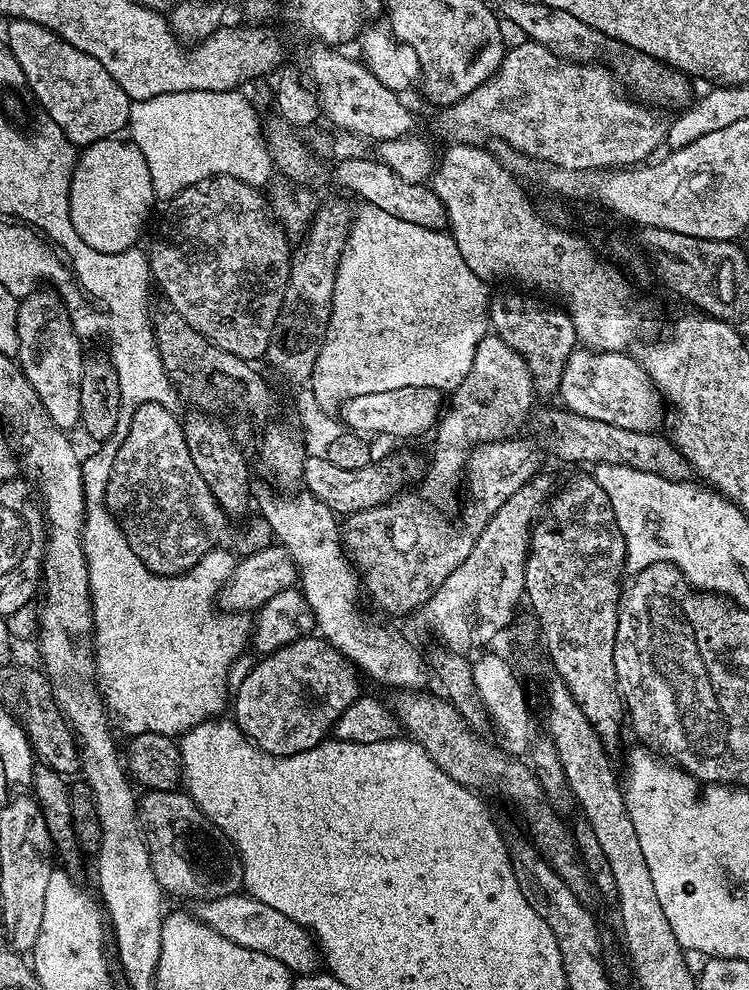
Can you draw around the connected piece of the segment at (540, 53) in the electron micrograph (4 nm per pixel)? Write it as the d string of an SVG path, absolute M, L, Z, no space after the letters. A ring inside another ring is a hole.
M533 42L508 48L495 76L487 84L478 86L478 90L466 94L466 98L451 110L445 111L448 113L444 116L444 124L448 128L456 127L460 132L476 132L485 128L491 139L501 139L530 158L569 170L617 170L643 165L649 159L647 156L659 144L665 143L666 120L651 112L656 111L651 107L643 108L643 103L632 98L627 100L616 89L615 78L599 66L596 62L573 63Z

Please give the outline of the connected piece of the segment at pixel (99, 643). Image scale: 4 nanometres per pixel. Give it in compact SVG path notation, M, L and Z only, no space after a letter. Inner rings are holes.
M100 446L97 452L92 452L87 457L83 457L80 469L82 470L82 486L84 487L84 525L80 530L80 546L84 551L84 558L86 560L86 566L88 567L88 586L94 586L92 592L92 602L100 602L100 608L98 608L98 620L100 625L94 629L94 635L91 637L90 644L94 649L94 672L98 677L100 676L99 687L102 689L103 699L106 701L107 707L110 709L111 715L120 719L122 727L128 731L128 734L137 736L138 734L146 734L147 732L153 732L154 734L162 734L163 736L171 736L173 738L179 737L181 734L189 732L194 726L198 726L203 720L211 720L219 717L220 712L224 708L224 699L229 699L230 688L228 692L228 667L236 660L236 655L249 645L250 637L252 634L252 626L254 623L251 615L243 612L226 612L218 611L217 605L214 601L217 599L219 590L223 583L226 582L229 575L232 573L232 569L237 563L237 557L233 555L229 549L223 546L213 546L205 552L198 563L193 565L192 568L186 572L180 573L179 576L159 576L156 572L151 572L144 563L142 558L138 558L138 554L134 554L134 550L130 550L130 542L126 542L126 538L122 534L120 525L117 524L116 519L112 517L112 512L104 505L104 491L108 485L108 479L112 473L112 467L114 466L114 452L113 449L108 446ZM112 606L120 606L122 610L122 618L120 618L120 624L118 628L114 628L116 620L112 620L112 612L114 610Z

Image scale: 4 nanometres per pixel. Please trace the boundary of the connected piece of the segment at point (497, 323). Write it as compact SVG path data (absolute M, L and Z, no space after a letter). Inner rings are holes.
M536 298L524 301L526 310L508 310L498 314L490 310L490 328L502 338L512 350L518 350L532 375L532 384L541 397L559 393L563 368L572 351L578 347L574 322L568 317L563 307L551 308L547 303L536 306ZM544 395L544 396L543 396Z

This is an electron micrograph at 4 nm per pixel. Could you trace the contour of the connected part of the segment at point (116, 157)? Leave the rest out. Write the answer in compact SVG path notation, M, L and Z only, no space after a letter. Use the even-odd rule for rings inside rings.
M112 137L87 145L79 155L71 176L71 225L82 242L98 253L122 253L139 243L139 236L156 199L150 170L142 150L131 140Z

